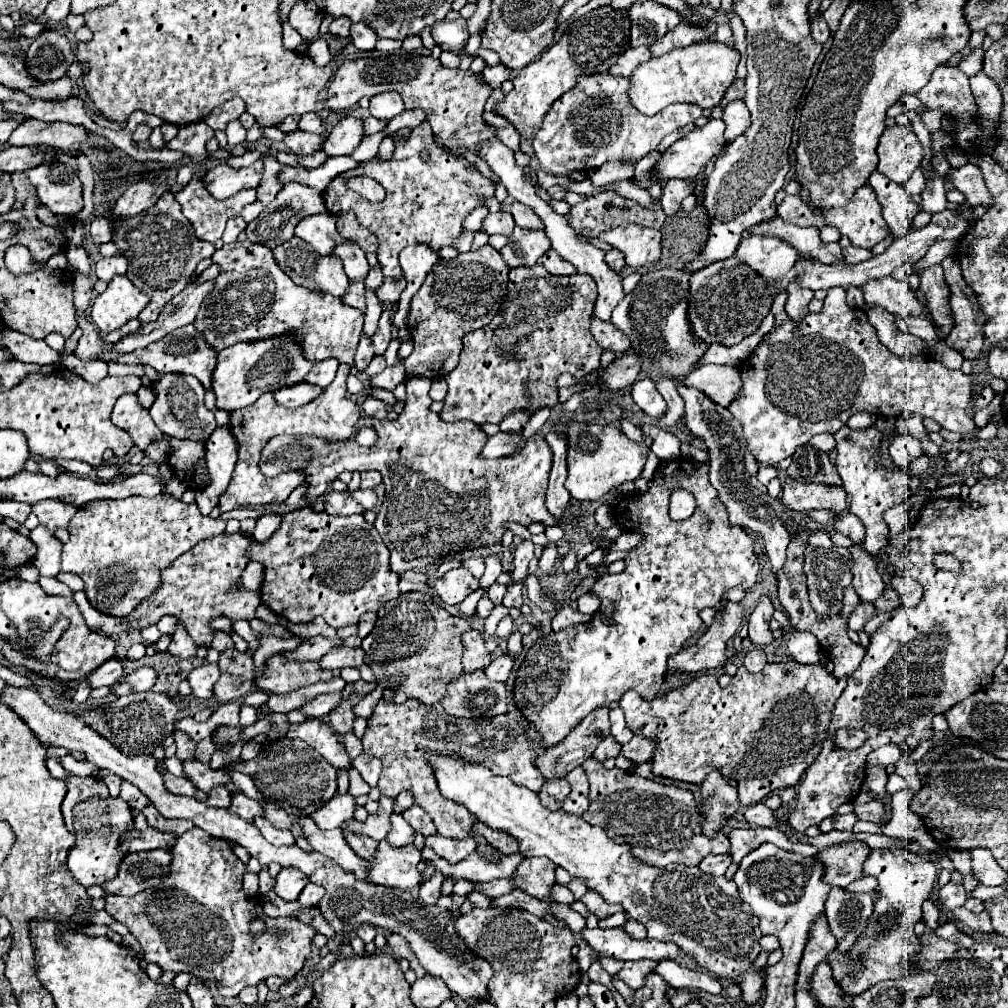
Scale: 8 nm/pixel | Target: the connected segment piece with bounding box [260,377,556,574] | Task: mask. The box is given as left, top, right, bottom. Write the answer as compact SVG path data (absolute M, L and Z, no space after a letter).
M412 377L407 380L404 412L396 420L372 420L374 430L378 432L380 440L372 448L358 446L356 440L330 444L322 438L294 438L294 436L276 436L272 438L264 450L260 460L260 470L264 476L278 476L286 470L304 470L306 482L310 484L308 498L314 502L324 490L328 482L336 480L342 470L378 470L382 472L382 482L385 486L384 500L376 514L376 530L380 532L384 544L390 550L390 566L396 574L406 570L420 570L428 564L436 564L444 558L454 558L464 552L486 550L498 544L506 532L508 522L518 522L522 526L530 526L532 522L542 522L544 526L554 526L556 520L548 514L544 506L548 474L552 466L552 450L546 444L542 434L530 436L526 446L512 456L488 460L480 456L488 434L474 422L444 422L436 412L430 410L432 400L429 390L432 380L424 377Z

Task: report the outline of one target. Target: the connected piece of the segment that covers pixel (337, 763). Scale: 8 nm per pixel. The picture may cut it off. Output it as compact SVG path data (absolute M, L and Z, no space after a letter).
M308 718L302 724L296 724L288 730L288 738L304 740L308 746L318 750L334 768L350 768L350 758L344 750L344 744L330 730L330 726L318 718Z

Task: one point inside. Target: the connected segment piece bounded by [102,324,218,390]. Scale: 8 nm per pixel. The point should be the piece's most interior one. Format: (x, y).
(184, 350)

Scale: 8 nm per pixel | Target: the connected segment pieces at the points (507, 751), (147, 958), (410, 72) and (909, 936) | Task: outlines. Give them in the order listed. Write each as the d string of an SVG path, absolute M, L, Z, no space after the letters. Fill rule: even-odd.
M380 700L374 708L374 714L368 720L366 734L362 738L364 752L382 760L384 770L380 774L378 788L384 796L398 796L402 790L410 790L418 806L422 806L442 836L450 838L474 838L476 852L484 854L488 860L496 860L502 856L500 850L488 846L484 836L472 834L472 826L478 822L468 814L464 806L452 802L440 794L436 786L436 776L432 774L432 766L424 758L424 750L440 750L440 754L452 754L456 758L464 758L464 762L478 762L478 766L488 766L502 776L510 776L512 782L530 788L532 792L540 792L544 784L544 776L536 770L536 758L540 752L540 736L534 726L524 726L508 716L500 718L452 718L444 714L440 704L422 704L418 700L406 700L404 704L384 702Z
M194 826L192 830L178 836L170 852L172 852L170 874L168 878L164 878L162 888L144 890L132 898L124 898L124 896L118 898L112 894L104 896L104 902L106 902L104 910L114 920L128 926L130 934L142 946L144 962L154 962L162 970L190 972L194 976L200 976L202 980L218 982L220 994L228 998L236 996L246 986L256 986L268 976L292 978L302 970L304 960L310 954L310 944L312 944L312 936L316 934L316 930L294 918L268 918L262 914L260 904L252 902L242 892L242 876L246 872L246 866L234 854L234 846L230 840L214 838L208 832ZM254 914L266 920L266 932L256 940L252 940L248 934L248 922L252 920ZM272 930L282 930L284 936L276 936Z
M398 52L342 62L328 88L324 108L344 110L354 106L362 96L372 98L390 90L402 96L406 110L424 110L426 122L430 124L432 132L444 142L444 146L456 150L458 154L476 154L476 146L480 146L478 142L488 142L488 138L496 138L496 128L486 124L482 118L484 104L490 98L492 88L480 82L480 74L474 74L472 70L446 68L440 60L422 54L408 56L408 52Z
M886 848L872 850L864 862L864 874L876 876L880 886L880 896L875 901L872 916L850 952L832 950L826 962L832 966L832 976L840 982L844 994L858 996L878 982L896 980L920 972L910 960L920 952L920 936L914 934L914 924L922 918L922 902L930 896L934 882L938 878L938 868L932 860L908 848Z

